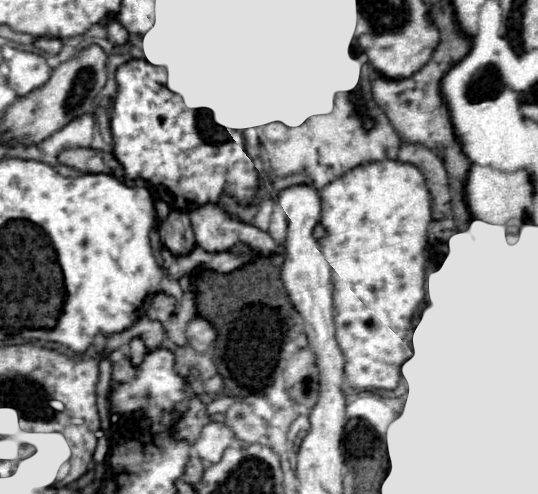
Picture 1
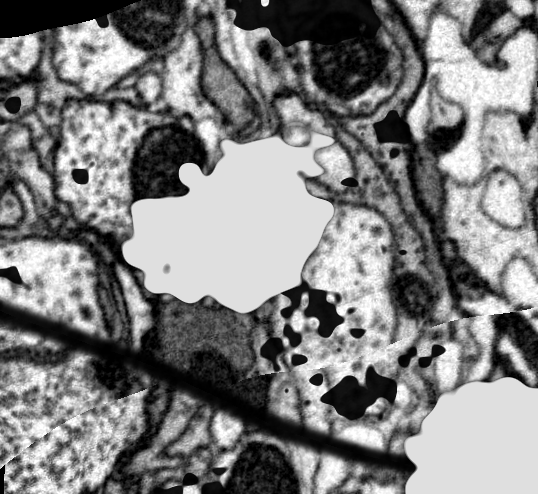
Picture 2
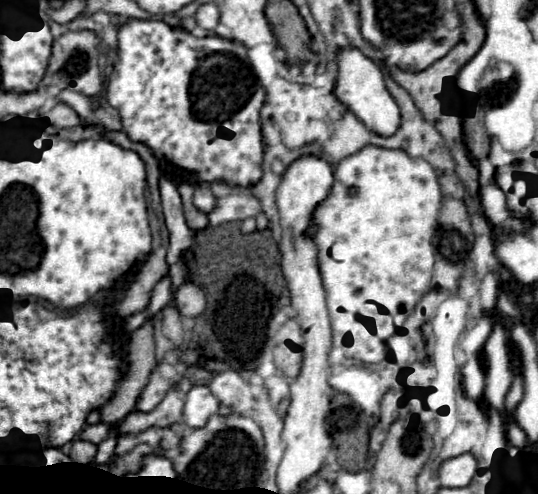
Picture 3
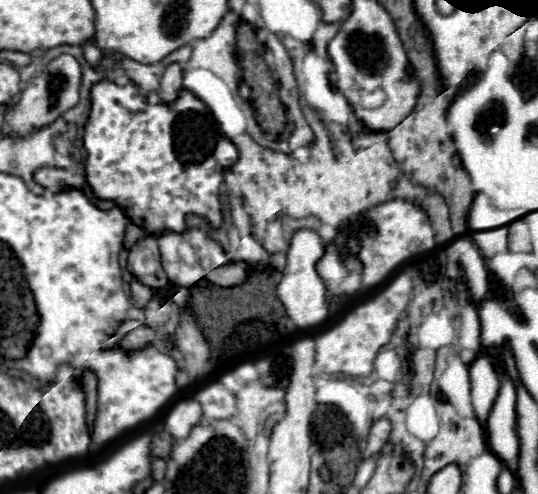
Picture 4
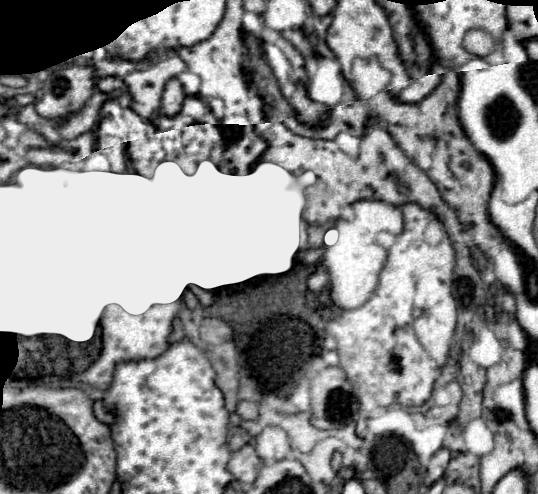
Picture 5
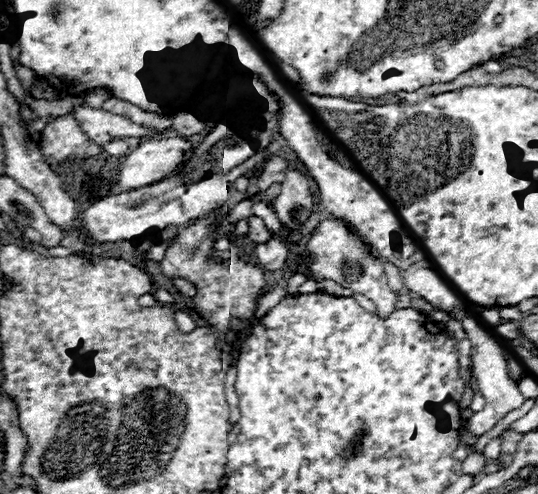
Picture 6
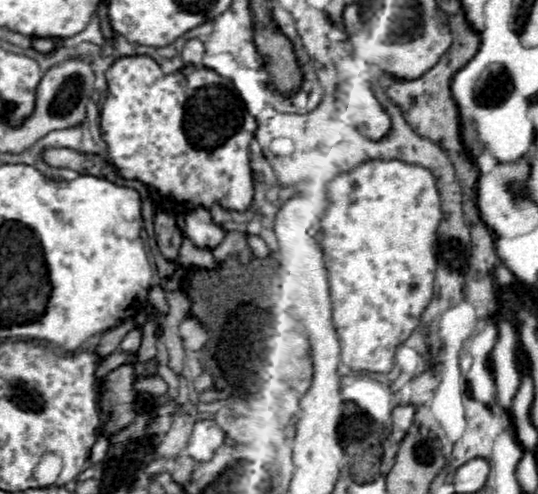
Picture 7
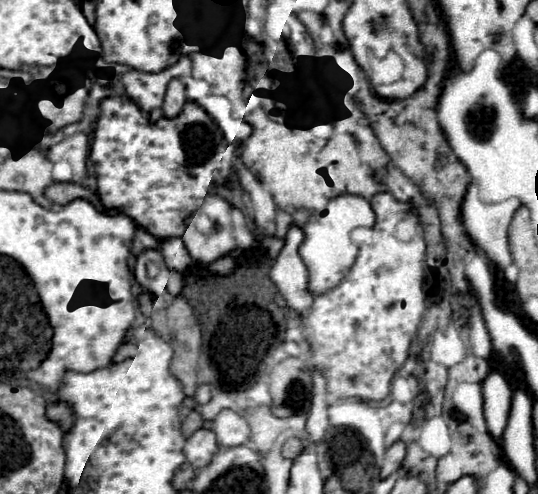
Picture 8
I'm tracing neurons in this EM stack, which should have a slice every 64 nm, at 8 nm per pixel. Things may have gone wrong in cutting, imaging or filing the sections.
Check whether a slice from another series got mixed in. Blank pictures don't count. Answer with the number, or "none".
6

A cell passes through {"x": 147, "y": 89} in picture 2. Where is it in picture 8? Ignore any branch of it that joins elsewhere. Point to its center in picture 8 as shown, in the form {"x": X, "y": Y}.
{"x": 175, "y": 99}

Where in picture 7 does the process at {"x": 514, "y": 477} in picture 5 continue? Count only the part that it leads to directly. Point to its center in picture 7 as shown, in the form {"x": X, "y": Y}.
{"x": 470, "y": 480}

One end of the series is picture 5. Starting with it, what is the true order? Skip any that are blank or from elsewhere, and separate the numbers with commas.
5, 8, 4, 1, 7, 3, 2

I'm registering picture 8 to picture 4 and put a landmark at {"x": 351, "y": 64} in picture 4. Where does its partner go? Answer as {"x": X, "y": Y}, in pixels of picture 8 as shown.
{"x": 365, "y": 39}

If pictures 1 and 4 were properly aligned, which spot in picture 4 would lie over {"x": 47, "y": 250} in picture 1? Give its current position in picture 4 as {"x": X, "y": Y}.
{"x": 12, "y": 269}

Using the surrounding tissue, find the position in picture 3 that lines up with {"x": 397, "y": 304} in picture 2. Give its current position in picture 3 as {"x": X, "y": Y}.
{"x": 436, "y": 248}

